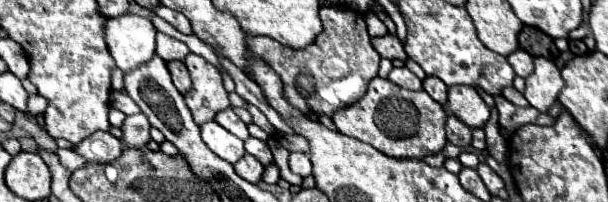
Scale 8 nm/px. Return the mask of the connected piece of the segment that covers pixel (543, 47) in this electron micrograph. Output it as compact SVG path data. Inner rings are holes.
M522 27L520 49L530 53L532 57L546 57L546 59L552 59L552 61L560 55L554 41L548 35L542 35L542 31L538 31L534 27Z

